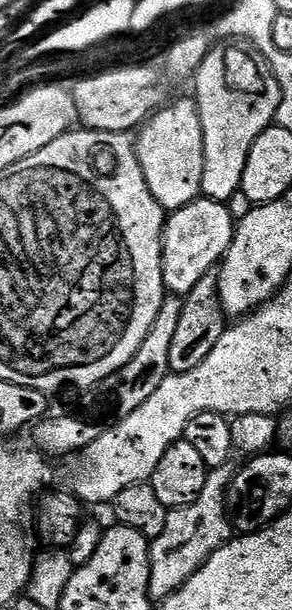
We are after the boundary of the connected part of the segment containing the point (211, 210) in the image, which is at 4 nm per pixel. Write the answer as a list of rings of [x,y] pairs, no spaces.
[[[201,196],[181,210],[171,211],[167,215],[162,235],[165,291],[172,296],[190,293],[202,276],[213,273],[214,267],[230,248],[233,233],[234,221],[225,203]]]

